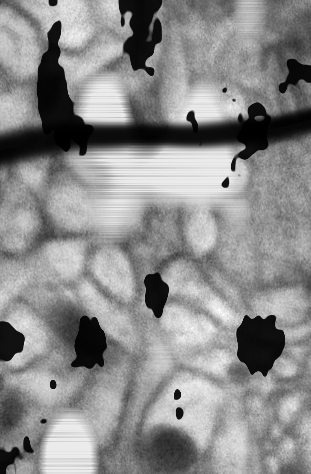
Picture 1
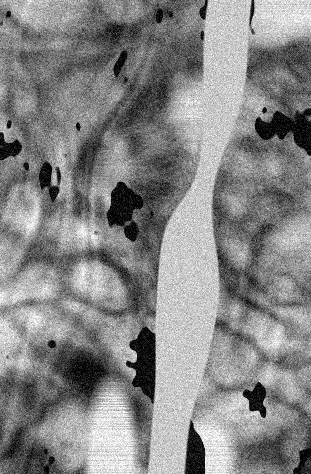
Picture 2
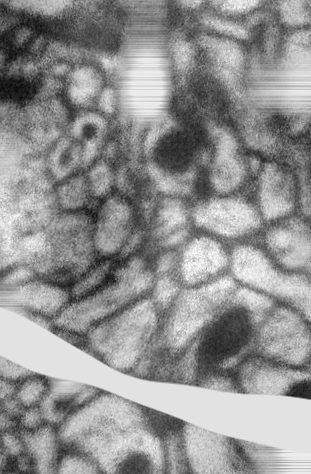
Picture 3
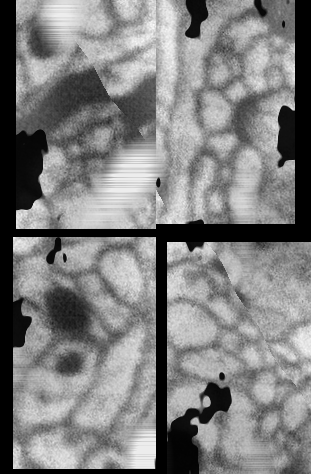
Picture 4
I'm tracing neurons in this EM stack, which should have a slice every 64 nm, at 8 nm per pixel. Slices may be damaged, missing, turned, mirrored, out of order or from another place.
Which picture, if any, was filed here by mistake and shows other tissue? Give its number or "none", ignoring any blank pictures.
none

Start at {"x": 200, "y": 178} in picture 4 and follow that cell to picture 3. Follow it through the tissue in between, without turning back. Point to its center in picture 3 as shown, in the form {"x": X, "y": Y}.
{"x": 115, "y": 219}

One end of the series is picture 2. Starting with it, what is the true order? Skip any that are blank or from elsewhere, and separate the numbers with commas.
2, 3, 1, 4

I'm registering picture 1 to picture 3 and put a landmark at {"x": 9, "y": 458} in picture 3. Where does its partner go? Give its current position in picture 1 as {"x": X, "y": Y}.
{"x": 291, "y": 423}

